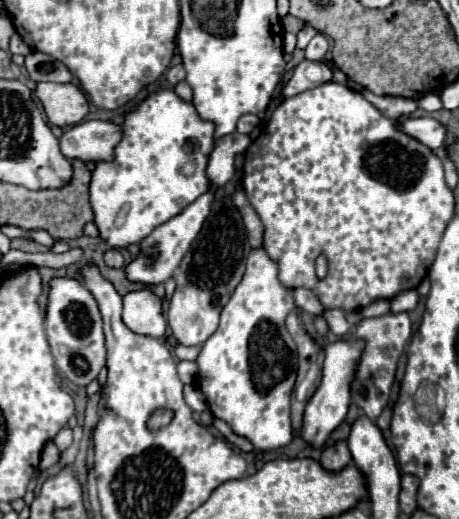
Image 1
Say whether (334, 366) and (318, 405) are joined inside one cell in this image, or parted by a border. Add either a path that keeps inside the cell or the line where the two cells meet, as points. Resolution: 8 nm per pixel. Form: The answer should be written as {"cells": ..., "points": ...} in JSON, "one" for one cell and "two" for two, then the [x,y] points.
{"cells":"one","points":[[329,387]]}

